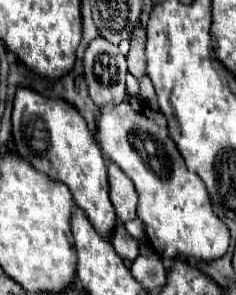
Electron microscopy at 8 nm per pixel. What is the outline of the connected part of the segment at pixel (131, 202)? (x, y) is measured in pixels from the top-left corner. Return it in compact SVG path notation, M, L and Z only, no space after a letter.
M108 162L108 186L110 186L110 200L118 220L120 222L134 220L138 206L138 194L134 182L112 162Z

